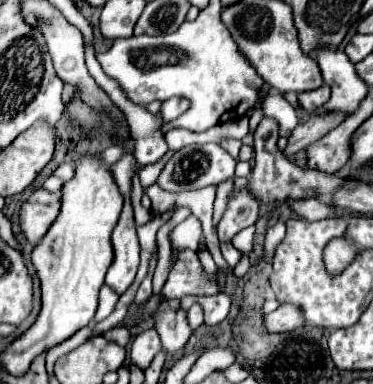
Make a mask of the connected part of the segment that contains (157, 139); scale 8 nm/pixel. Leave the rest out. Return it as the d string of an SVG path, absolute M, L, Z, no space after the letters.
M89 46L89 48L85 48L85 60L87 60L87 68L89 68L89 74L95 78L95 82L109 94L109 98L125 112L125 116L127 116L127 120L129 120L129 128L131 128L131 138L135 140L135 156L137 156L137 162L139 162L139 166L145 166L145 164L153 164L153 162L157 162L165 152L167 152L167 142L165 142L165 134L163 134L163 130L161 130L161 126L163 126L163 120L161 120L161 114L157 112L157 114L153 114L153 112L149 112L145 106L141 106L141 104L135 104L135 102L131 102L129 98L127 98L127 94L121 90L121 86L113 80L113 78L109 78L105 72L103 72L103 68L101 68L101 64L95 60L95 52L93 52L93 46Z

